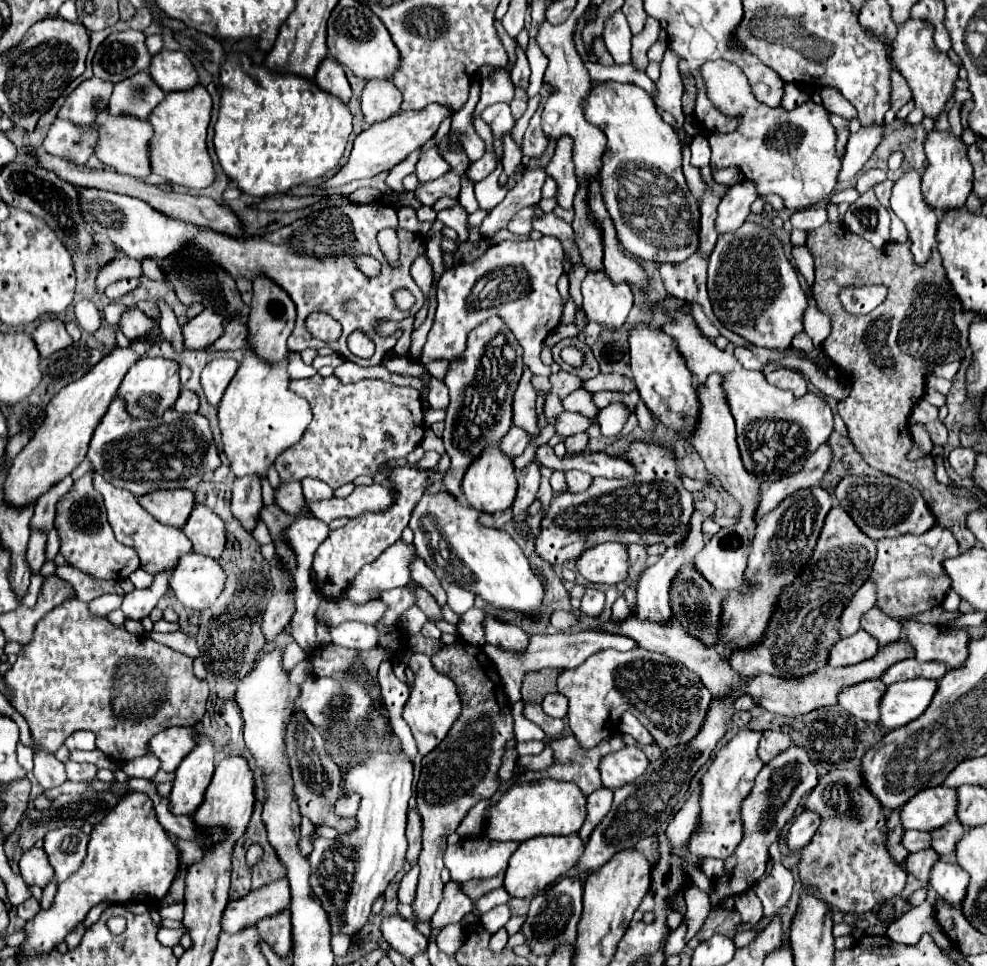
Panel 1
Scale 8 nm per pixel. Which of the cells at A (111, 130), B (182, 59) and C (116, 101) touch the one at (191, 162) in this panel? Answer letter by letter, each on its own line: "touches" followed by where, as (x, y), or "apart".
A: touches (148, 144)
B: touches (183, 89)
C: touches (156, 104)

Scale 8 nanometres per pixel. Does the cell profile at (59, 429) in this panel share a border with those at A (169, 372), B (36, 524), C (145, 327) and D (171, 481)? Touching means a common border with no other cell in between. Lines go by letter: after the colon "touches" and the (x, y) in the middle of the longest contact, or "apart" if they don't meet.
A: touches (126, 372)
B: touches (49, 489)
C: touches (145, 337)
D: touches (97, 425)

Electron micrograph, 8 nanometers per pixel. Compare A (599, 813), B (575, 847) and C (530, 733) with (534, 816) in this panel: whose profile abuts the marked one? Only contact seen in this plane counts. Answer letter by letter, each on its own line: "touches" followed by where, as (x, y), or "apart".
A: touches (585, 815)
B: touches (548, 834)
C: apart

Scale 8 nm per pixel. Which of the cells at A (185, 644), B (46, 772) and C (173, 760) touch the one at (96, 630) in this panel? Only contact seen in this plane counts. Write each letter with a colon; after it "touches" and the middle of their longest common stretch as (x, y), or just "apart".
A: touches (167, 646)
B: touches (47, 750)
C: touches (167, 728)

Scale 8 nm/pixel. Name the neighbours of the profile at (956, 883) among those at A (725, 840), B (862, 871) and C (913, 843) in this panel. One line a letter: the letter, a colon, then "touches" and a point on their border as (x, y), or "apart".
A: apart
B: apart
C: apart

